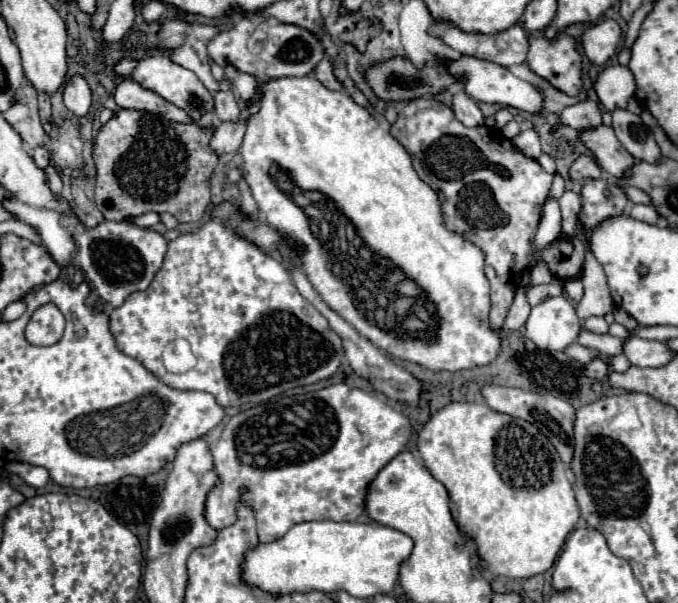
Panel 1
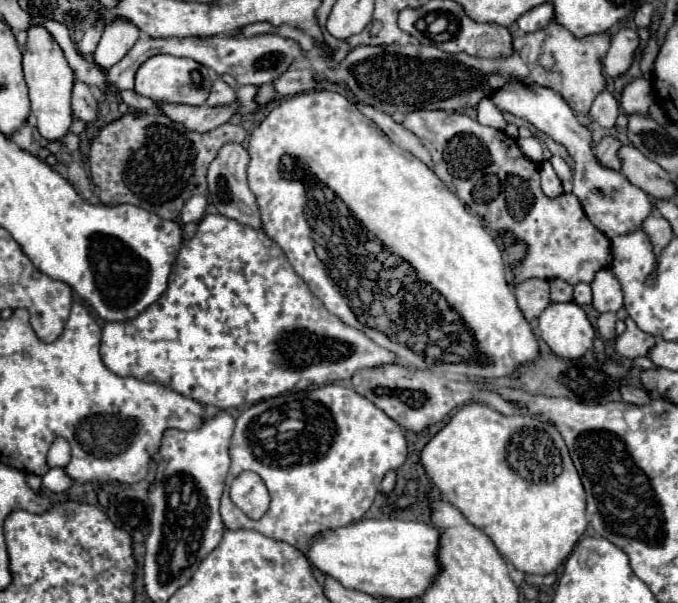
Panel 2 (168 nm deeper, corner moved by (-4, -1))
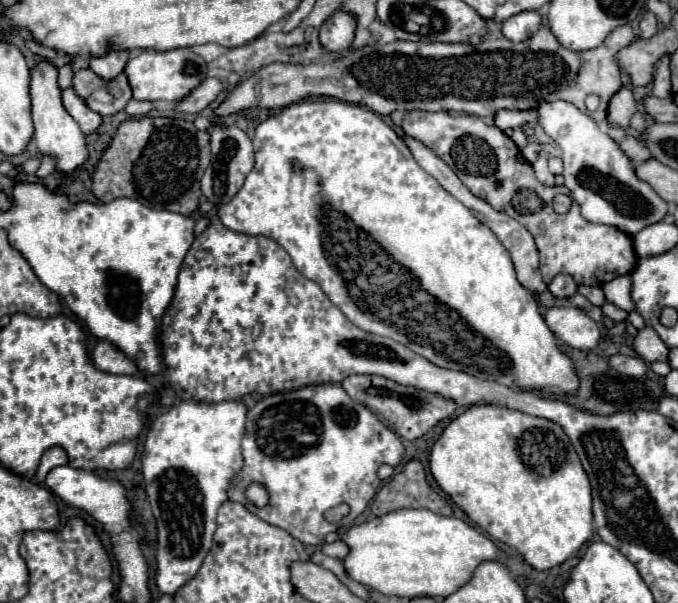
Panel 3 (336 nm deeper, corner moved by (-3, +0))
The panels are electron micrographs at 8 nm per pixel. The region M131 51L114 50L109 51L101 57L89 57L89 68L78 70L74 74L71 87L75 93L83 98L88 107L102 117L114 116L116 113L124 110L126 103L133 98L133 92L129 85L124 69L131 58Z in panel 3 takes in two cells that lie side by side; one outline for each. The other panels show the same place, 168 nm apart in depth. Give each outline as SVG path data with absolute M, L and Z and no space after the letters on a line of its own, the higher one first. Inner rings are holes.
M109 49L101 57L88 56L89 68L103 80L112 80L124 71L128 59L131 58L131 53L126 50Z
M90 68L78 70L74 74L71 87L90 109L102 117L111 117L124 110L126 103L133 98L124 71L112 80L103 80Z

